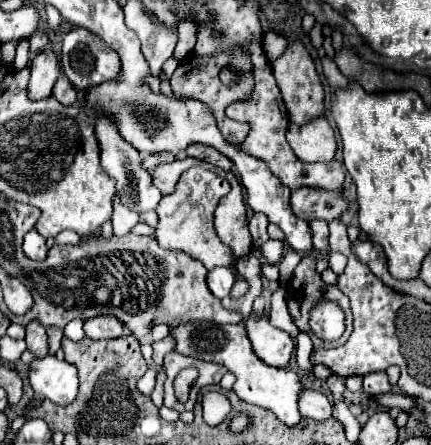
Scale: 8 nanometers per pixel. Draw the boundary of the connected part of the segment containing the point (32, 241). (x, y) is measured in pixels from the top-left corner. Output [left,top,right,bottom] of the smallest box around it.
[24,230,46,260]

